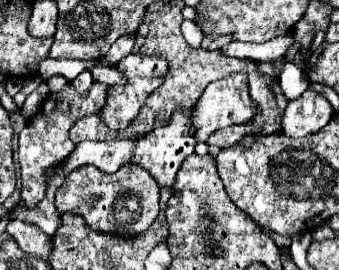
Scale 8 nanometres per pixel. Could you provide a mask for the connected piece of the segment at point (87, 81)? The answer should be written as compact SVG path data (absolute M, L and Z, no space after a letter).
M85 70L85 72L81 72L81 74L71 82L71 86L73 86L77 92L87 92L87 90L91 88L91 82L93 82L91 70Z

